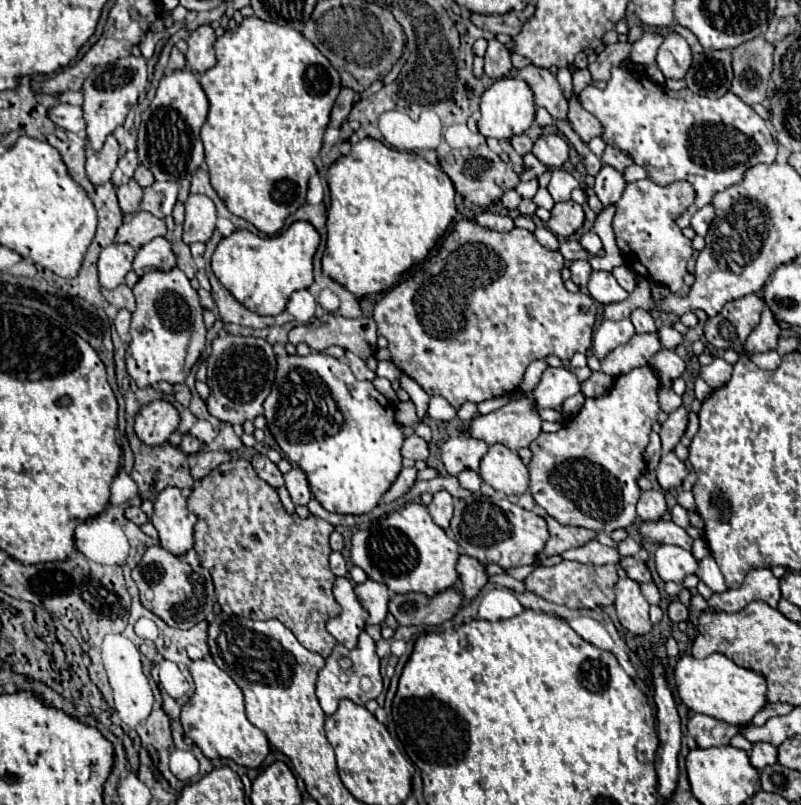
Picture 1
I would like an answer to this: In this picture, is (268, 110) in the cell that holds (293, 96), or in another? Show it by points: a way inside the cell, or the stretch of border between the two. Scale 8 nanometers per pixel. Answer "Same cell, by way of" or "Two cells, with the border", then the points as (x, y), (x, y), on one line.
Same cell, by way of (275, 96)

